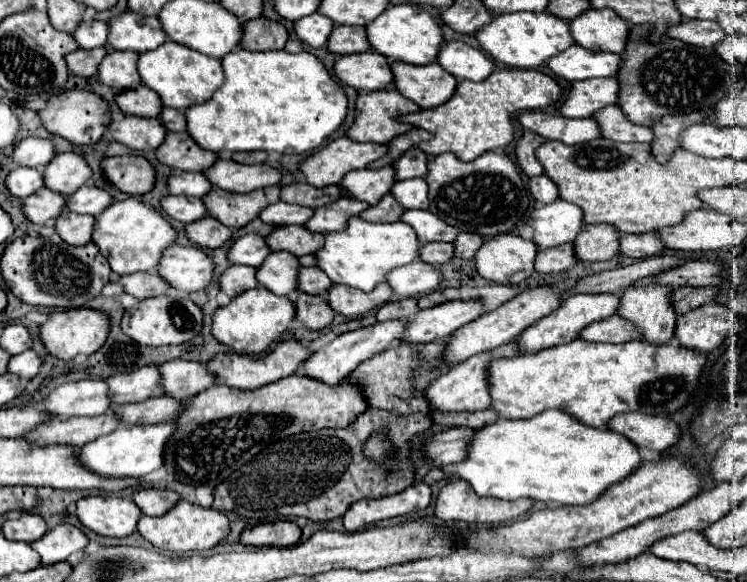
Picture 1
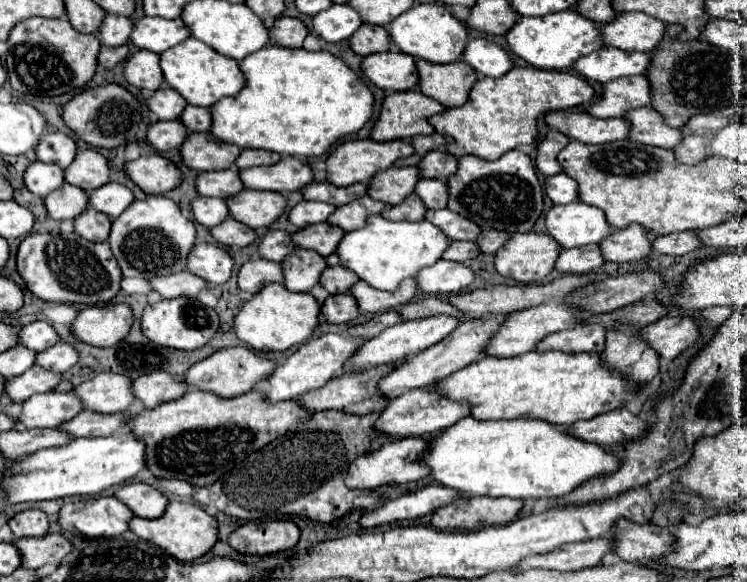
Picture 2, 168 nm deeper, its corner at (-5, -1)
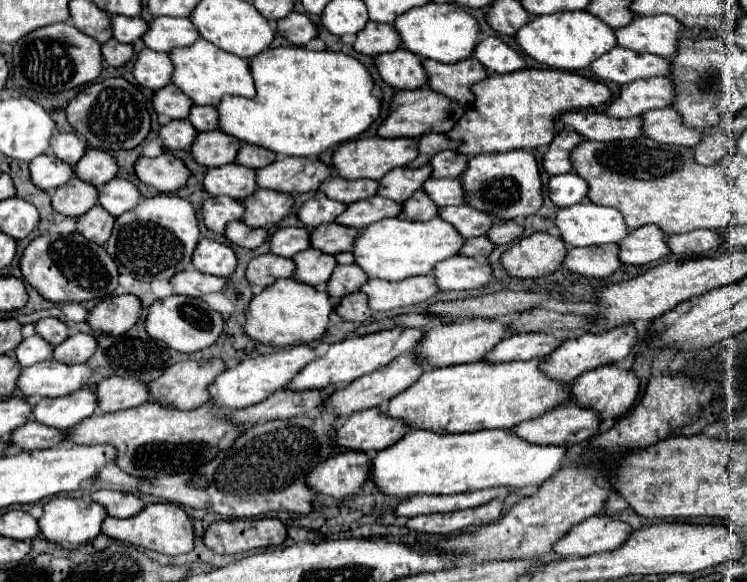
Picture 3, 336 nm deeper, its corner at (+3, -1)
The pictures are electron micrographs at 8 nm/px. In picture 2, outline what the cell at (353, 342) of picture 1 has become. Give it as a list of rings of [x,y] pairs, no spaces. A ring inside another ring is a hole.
[[[324,334],[320,338],[314,338],[306,344],[302,344],[292,356],[286,358],[286,362],[280,364],[280,368],[276,368],[266,384],[266,396],[272,402],[278,400],[294,400],[306,392],[312,390],[320,390],[324,388],[332,378],[336,378],[338,374],[344,372],[346,362],[360,350],[360,346],[366,342],[368,338],[350,338],[350,336],[342,336],[342,334]]]

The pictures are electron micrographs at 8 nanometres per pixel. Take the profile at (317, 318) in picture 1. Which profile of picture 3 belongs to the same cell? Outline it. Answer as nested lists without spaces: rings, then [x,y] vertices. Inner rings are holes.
[[[362,292],[348,294],[340,300],[336,314],[342,320],[352,320],[352,322],[366,322],[372,318],[372,310],[368,306],[368,296]]]

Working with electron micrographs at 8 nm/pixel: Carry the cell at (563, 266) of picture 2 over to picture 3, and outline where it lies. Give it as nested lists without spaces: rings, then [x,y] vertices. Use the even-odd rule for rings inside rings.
[[[590,246],[590,248],[570,248],[564,264],[582,276],[608,278],[620,266],[618,246]]]

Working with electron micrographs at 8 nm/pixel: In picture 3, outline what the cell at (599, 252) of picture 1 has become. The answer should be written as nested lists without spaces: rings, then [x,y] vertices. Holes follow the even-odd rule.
[[[656,224],[632,230],[624,242],[620,242],[620,260],[624,264],[642,266],[654,260],[660,260],[670,254],[668,244],[664,242],[664,232]]]

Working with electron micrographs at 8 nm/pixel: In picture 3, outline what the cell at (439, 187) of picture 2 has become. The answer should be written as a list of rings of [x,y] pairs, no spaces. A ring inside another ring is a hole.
[[[430,178],[428,182],[424,182],[424,190],[428,192],[428,196],[432,196],[436,206],[440,206],[440,208],[466,204],[464,186],[462,186],[460,178],[442,178],[442,180]]]

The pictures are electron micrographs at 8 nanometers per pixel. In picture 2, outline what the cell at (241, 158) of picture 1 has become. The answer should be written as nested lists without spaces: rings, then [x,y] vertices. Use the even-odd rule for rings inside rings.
[[[242,150],[240,156],[236,158],[234,166],[236,168],[252,168],[252,166],[270,166],[276,164],[282,156],[276,152],[268,150]]]

